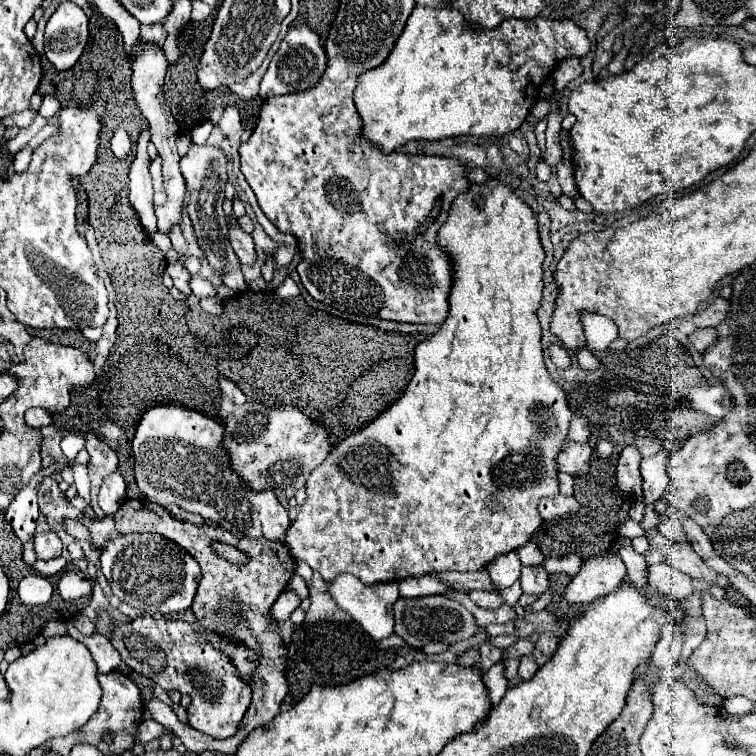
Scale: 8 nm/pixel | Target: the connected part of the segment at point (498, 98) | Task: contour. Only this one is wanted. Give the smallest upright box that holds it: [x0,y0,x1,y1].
[355,6,591,154]

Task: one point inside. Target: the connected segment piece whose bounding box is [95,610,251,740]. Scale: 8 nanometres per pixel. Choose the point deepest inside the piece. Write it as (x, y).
(219, 698)

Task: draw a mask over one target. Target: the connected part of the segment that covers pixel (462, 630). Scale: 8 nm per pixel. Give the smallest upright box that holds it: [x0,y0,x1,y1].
[393,596,477,648]

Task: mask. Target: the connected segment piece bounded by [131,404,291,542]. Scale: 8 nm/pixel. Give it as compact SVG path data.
M155 406L141 418L131 444L135 454L135 482L147 500L163 508L177 504L227 528L239 538L285 540L285 532L291 524L287 510L273 492L249 490L247 484L231 472L231 458L223 448L223 426L215 420L183 406Z

